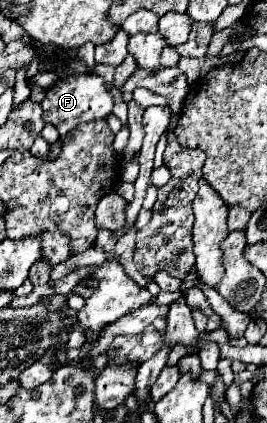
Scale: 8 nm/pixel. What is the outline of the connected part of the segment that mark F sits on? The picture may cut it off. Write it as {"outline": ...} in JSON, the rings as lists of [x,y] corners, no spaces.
{"outline":[[[82,74],[82,76],[68,76],[58,80],[54,86],[50,86],[46,90],[46,98],[42,100],[42,110],[44,110],[44,120],[52,126],[56,126],[56,130],[60,132],[60,138],[64,138],[68,134],[68,130],[72,130],[78,124],[84,122],[94,122],[94,120],[102,120],[112,112],[114,106],[114,98],[112,94],[106,90],[104,78],[96,76],[96,74]]]}

